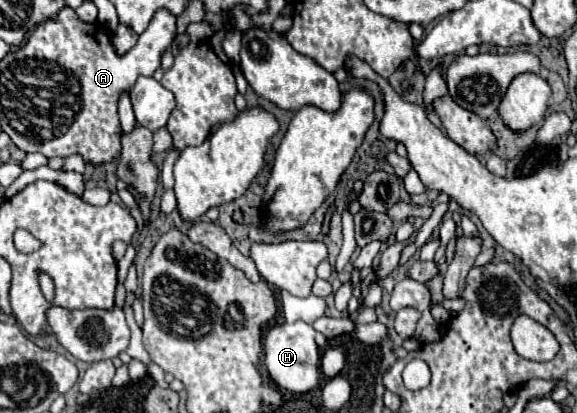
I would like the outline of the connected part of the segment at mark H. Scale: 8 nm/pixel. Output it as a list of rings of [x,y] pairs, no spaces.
[[[305,321],[281,323],[271,327],[263,339],[265,365],[271,379],[291,393],[311,391],[319,383],[319,347],[315,343],[315,329]]]

